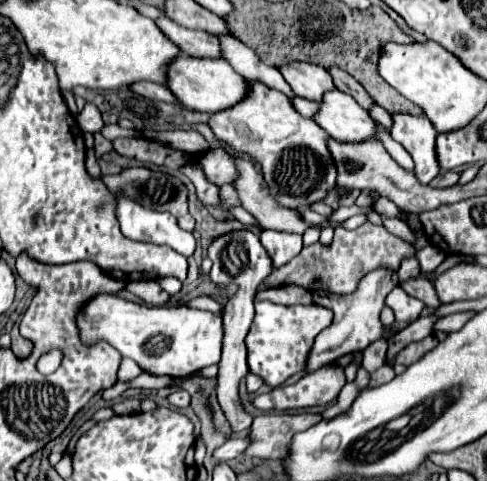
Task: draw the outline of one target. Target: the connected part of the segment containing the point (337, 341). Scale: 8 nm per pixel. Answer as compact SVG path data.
M379 268L377 272L367 274L359 288L351 294L351 296L335 296L329 292L313 292L313 300L317 304L323 304L327 308L331 308L335 312L335 320L333 324L323 330L313 344L311 356L307 356L307 364L305 364L305 372L313 372L319 370L323 364L335 362L341 356L347 356L355 350L365 350L371 342L383 338L383 326L379 322L379 312L385 304L385 296L397 286L397 274Z

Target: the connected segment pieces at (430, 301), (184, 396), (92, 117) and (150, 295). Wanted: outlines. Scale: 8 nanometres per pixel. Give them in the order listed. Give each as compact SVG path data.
M421 276L415 278L415 280L403 282L401 288L403 288L409 296L421 300L425 306L429 306L429 308L433 308L433 310L437 310L437 308L441 306L441 302L439 302L439 298L437 298L437 292L435 292L433 284L431 284L429 280L421 278Z
M179 388L177 392L173 392L173 394L167 396L167 402L173 404L173 406L177 406L177 408L185 408L185 406L189 406L189 400L191 400L189 394L187 394L185 390L181 390L181 388Z
M87 102L85 108L81 110L81 114L77 116L77 122L79 122L79 128L83 132L99 132L101 126L103 126L103 120L101 120L101 112L95 108L95 104Z
M141 280L141 282L127 282L125 286L129 292L133 292L135 296L139 296L145 304L149 306L161 306L169 300L169 294L163 292L163 288L159 288L157 280Z

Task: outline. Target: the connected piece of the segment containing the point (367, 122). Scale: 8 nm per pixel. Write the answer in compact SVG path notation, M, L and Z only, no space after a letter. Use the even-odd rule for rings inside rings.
M333 90L325 94L315 122L329 134L329 138L343 144L377 140L377 122L345 92Z

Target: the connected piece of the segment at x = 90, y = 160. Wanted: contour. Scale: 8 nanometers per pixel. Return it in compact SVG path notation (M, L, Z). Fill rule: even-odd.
M91 148L91 149L87 150L87 152L86 152L85 166L86 166L88 173L94 179L101 177L101 170L100 170L99 164L97 162L94 148Z

